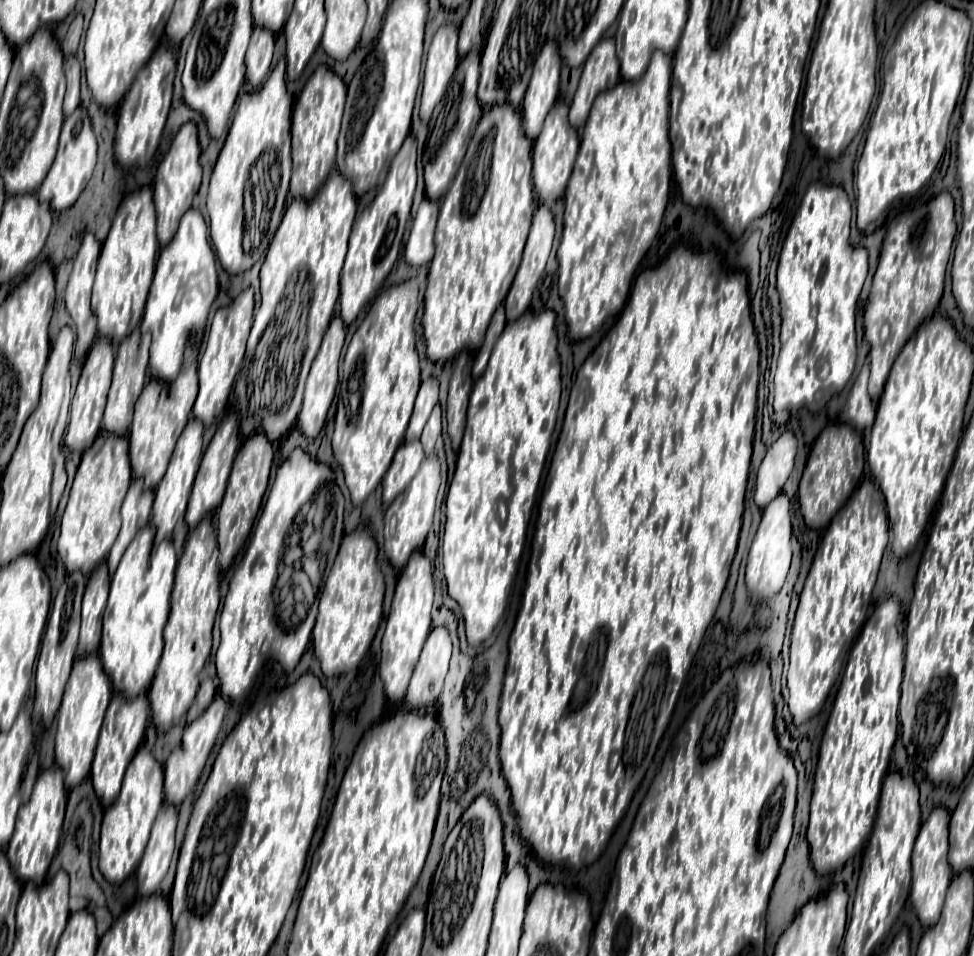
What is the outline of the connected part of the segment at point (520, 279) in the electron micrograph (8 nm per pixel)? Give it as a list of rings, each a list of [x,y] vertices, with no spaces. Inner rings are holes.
[[[539,205],[533,215],[533,225],[525,245],[521,267],[505,299],[507,321],[517,321],[529,309],[533,289],[537,287],[543,269],[547,265],[553,237],[555,237],[555,223],[553,223],[551,209],[547,205]]]

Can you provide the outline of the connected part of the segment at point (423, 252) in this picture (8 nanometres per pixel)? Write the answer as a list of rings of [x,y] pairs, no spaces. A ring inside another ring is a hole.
[[[423,199],[421,207],[419,207],[419,211],[415,215],[409,241],[405,245],[407,265],[421,267],[421,265],[431,263],[431,259],[435,255],[433,235],[435,235],[437,215],[439,215],[439,203],[431,201],[431,199]]]

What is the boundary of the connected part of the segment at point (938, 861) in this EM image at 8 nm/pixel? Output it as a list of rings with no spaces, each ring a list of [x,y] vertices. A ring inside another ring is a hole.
[[[937,807],[929,819],[921,825],[919,837],[915,841],[913,849],[913,883],[911,883],[911,903],[915,907],[915,913],[923,925],[923,929],[933,927],[937,919],[941,917],[941,907],[945,903],[945,891],[951,883],[953,871],[947,863],[947,851],[949,851],[949,813],[943,807]]]

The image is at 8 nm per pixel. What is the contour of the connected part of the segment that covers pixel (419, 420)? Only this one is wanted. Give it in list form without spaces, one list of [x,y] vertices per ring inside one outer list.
[[[435,379],[423,381],[419,395],[417,395],[417,401],[415,401],[411,421],[409,421],[409,429],[407,429],[407,437],[405,437],[407,441],[421,437],[421,431],[423,431],[433,407],[437,405],[437,401],[439,401],[439,383]]]

